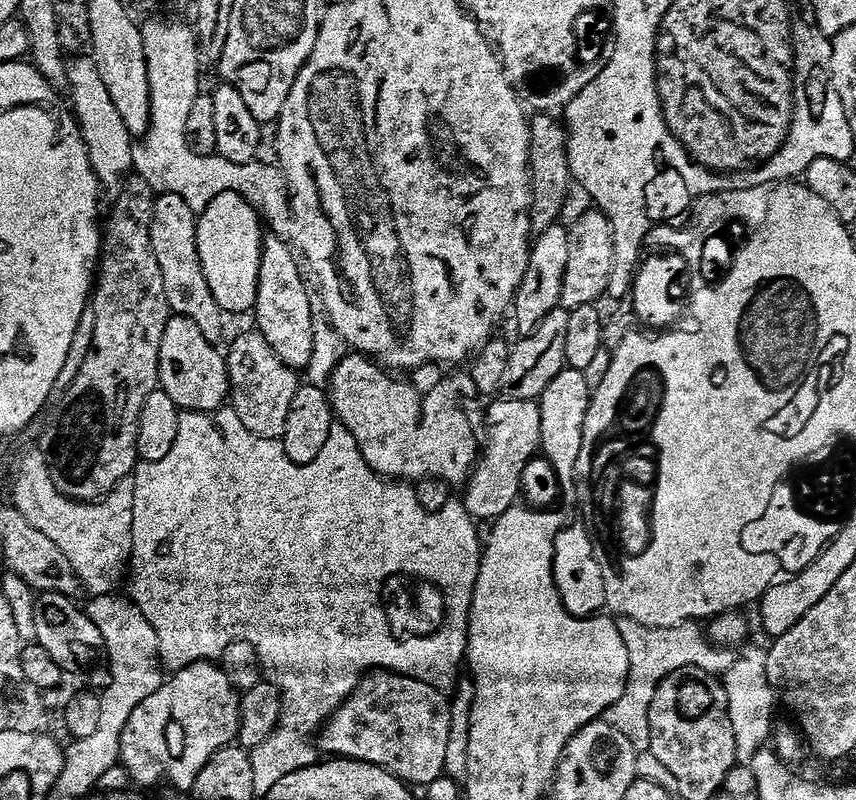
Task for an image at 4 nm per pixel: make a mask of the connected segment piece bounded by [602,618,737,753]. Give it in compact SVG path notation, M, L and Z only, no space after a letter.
M620 618L616 620L616 625L618 634L622 634L622 642L626 642L626 650L630 654L630 674L622 698L618 698L618 702L614 702L614 706L605 710L602 718L610 726L614 726L614 730L618 730L618 734L626 734L626 738L630 738L637 753L646 752L652 746L650 742L650 702L654 702L654 694L660 683L670 674L683 668L701 668L703 672L709 672L713 678L723 677L724 673L731 672L737 667L737 653L731 648L716 647L711 640L706 638L705 629L696 622L679 624L673 628L651 628L642 626L642 622Z

